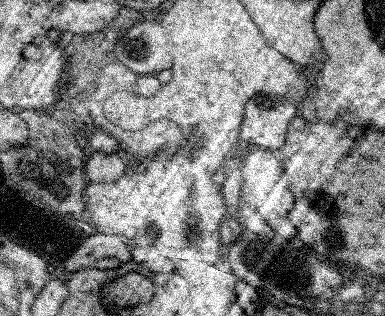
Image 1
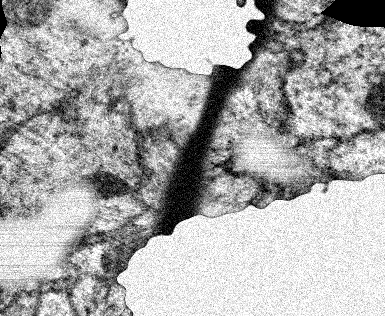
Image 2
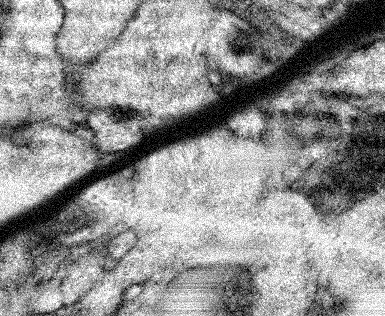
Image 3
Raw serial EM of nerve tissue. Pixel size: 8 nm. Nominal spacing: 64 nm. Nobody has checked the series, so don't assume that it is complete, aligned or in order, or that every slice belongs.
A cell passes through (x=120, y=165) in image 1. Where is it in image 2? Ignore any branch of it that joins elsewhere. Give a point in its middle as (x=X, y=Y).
(x=241, y=188)

